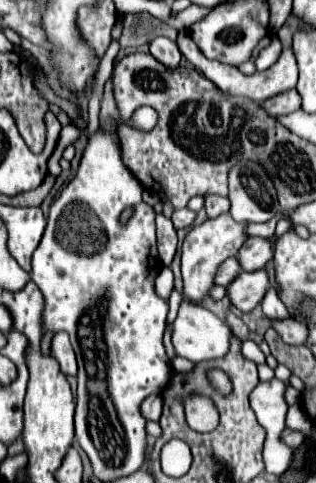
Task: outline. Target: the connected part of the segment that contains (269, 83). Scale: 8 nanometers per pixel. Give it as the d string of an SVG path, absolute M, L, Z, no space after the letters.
M179 33L177 37L177 45L181 49L181 53L197 67L203 71L203 75L207 79L211 79L219 89L223 89L223 93L229 93L229 95L241 95L241 97L249 97L249 99L255 99L257 103L277 95L277 93L283 93L287 89L293 89L297 85L297 59L293 55L293 49L283 49L277 63L271 65L267 71L263 73L255 73L255 75L243 75L237 67L231 67L231 65L223 65L219 61L207 61L199 49L195 47L195 43L191 41L191 37L187 33Z

